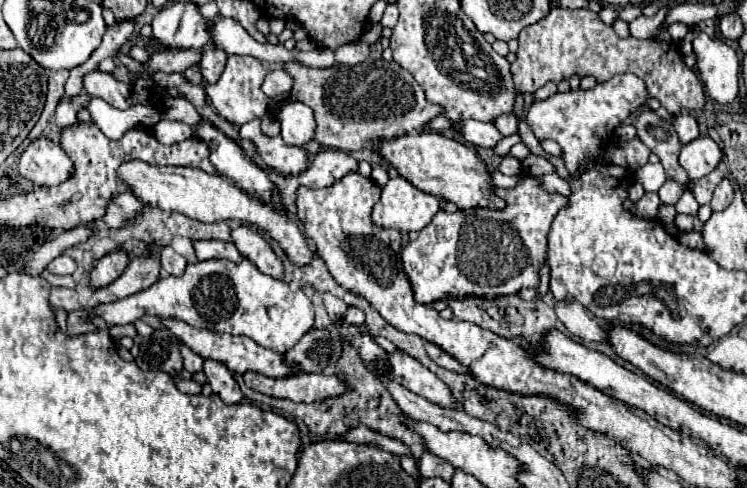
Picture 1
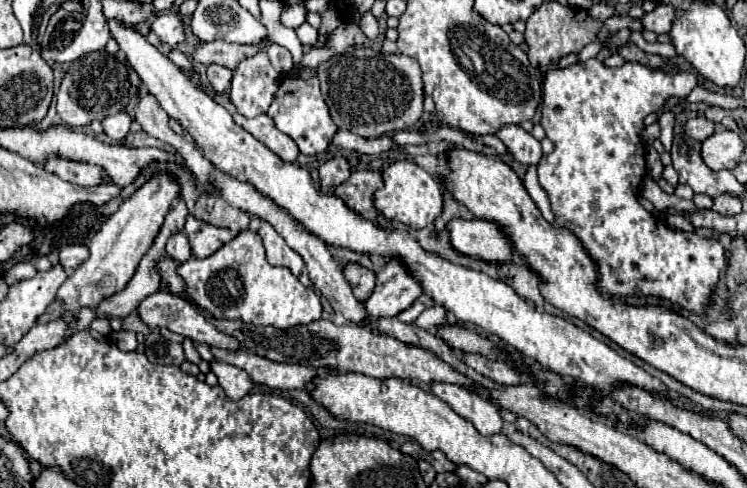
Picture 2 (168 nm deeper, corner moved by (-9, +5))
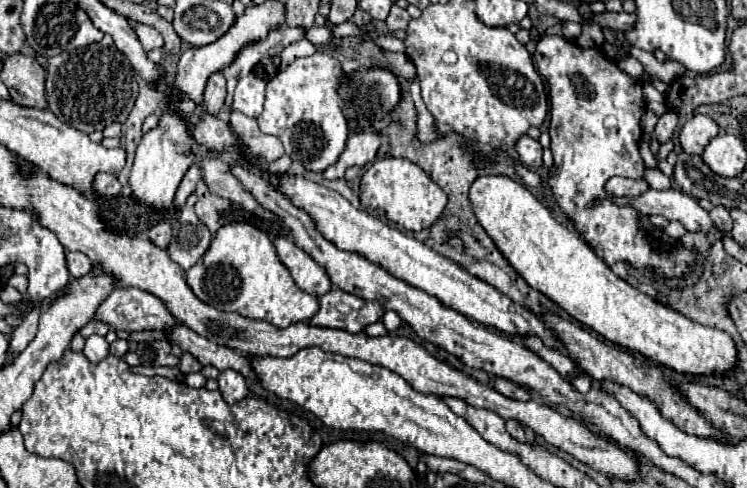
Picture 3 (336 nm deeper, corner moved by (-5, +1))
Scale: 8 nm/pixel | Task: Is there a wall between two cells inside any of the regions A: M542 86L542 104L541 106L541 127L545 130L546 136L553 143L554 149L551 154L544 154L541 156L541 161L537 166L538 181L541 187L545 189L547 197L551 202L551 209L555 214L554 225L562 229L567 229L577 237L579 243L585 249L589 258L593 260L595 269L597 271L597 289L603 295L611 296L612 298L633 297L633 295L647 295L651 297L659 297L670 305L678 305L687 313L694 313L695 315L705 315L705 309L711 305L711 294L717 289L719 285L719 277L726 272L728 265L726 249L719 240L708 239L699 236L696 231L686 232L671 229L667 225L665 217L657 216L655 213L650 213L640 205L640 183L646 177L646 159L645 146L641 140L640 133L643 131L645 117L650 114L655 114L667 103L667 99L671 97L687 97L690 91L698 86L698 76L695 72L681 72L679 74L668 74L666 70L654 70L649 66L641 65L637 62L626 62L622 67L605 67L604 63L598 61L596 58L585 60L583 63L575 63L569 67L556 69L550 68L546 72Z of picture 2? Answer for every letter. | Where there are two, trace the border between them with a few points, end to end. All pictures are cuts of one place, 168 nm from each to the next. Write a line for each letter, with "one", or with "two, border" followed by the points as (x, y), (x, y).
A: one

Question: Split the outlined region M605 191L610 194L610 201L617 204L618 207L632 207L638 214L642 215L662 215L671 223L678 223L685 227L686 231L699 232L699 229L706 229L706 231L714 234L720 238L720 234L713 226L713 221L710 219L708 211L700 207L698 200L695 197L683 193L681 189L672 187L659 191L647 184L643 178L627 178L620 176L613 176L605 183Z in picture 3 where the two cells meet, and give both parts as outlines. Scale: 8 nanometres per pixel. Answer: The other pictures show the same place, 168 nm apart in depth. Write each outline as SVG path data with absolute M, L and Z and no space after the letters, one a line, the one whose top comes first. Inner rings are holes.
M613 176L613 178L608 179L604 188L610 196L637 197L637 195L644 193L649 185L643 178Z
M649 186L637 197L610 196L610 201L618 207L632 207L638 214L662 215L671 223L683 225L686 231L699 232L699 229L706 229L720 238L709 212L700 207L695 197L676 187L671 186L670 189L659 191Z

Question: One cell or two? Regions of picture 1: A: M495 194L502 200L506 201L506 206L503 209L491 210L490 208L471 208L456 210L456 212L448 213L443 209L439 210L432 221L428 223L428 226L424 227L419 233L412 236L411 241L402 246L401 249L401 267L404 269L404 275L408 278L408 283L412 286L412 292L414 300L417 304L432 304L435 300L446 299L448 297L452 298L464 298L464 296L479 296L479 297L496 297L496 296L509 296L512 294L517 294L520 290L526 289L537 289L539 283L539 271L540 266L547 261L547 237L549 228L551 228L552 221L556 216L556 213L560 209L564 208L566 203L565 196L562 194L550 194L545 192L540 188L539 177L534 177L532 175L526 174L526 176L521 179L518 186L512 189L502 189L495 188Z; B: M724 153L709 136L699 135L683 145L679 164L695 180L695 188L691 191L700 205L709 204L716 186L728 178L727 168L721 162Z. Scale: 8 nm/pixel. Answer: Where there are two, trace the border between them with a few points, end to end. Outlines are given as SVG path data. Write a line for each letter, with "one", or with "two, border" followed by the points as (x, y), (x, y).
A: one
B: two, border (721, 164), (708, 173), (695, 181)

